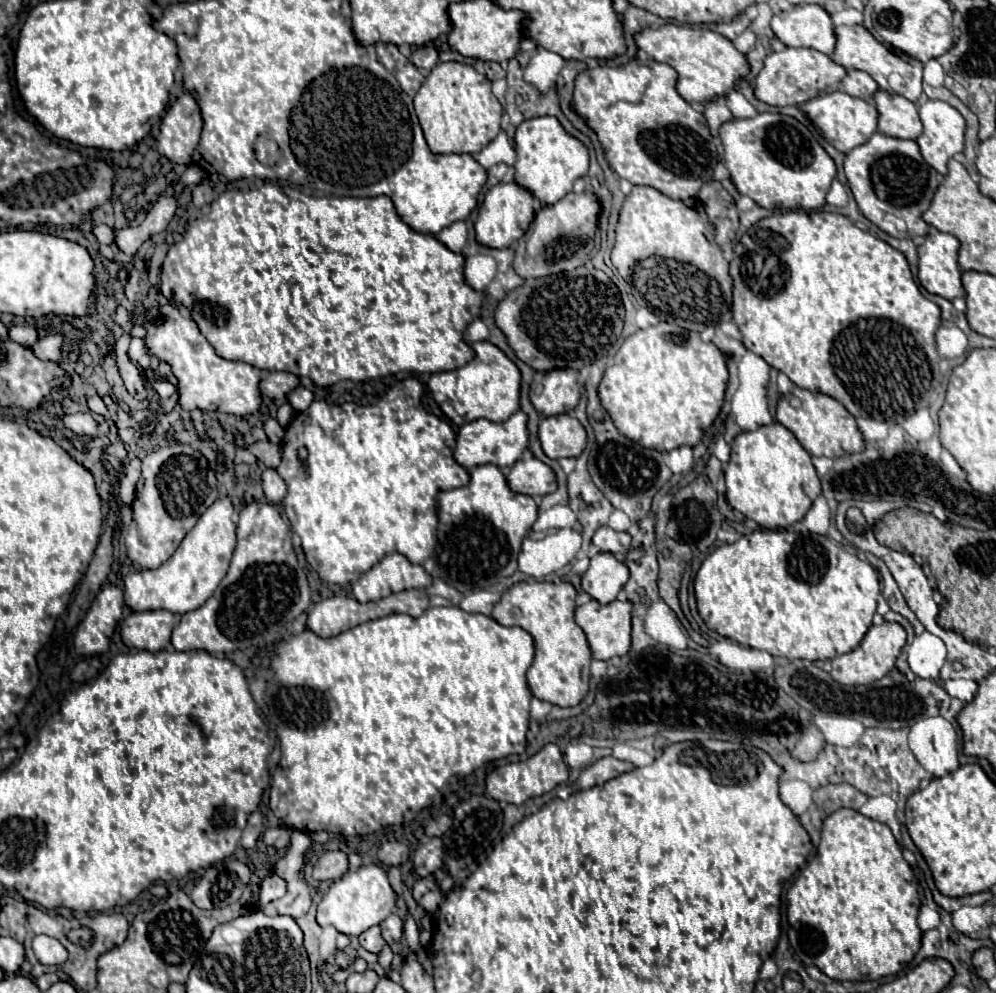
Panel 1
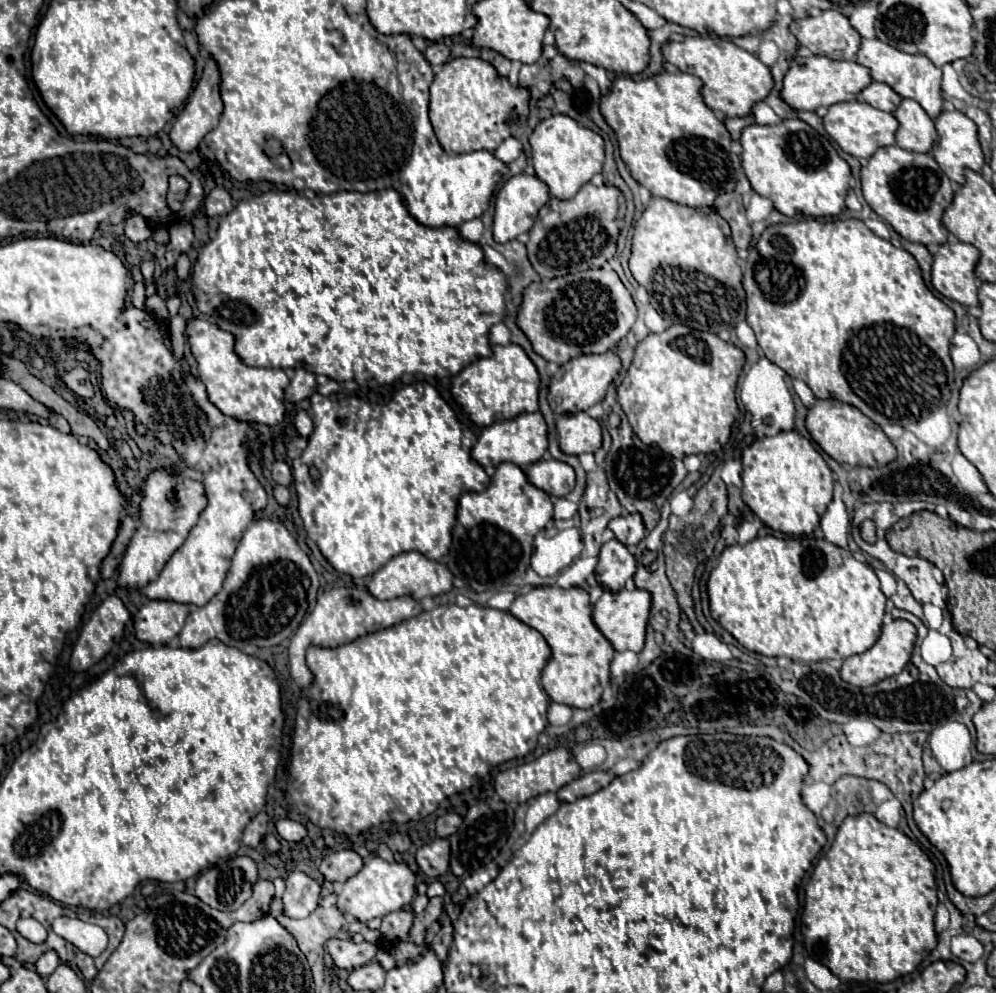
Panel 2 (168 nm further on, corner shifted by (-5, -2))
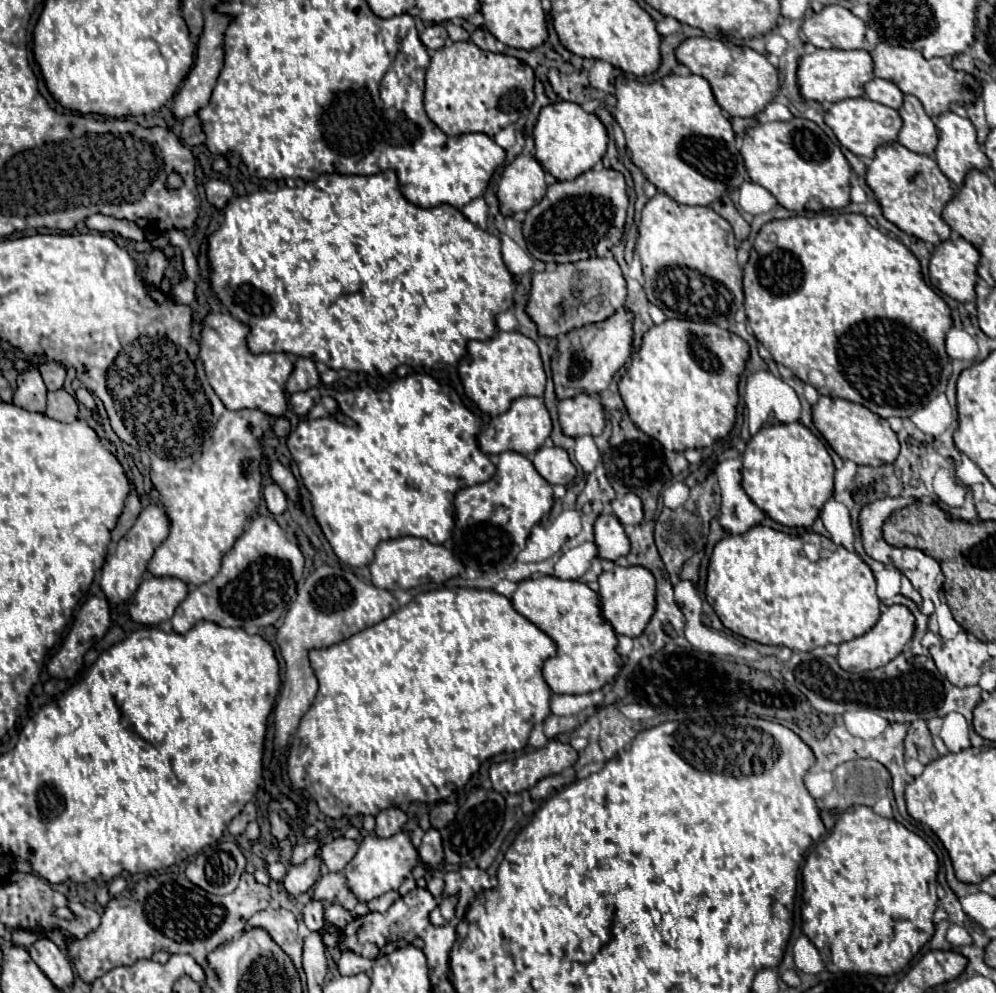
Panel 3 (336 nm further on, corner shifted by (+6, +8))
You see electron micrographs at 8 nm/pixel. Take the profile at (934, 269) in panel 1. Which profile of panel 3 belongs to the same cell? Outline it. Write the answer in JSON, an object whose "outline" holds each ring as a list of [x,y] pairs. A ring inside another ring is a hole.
{"outline":[[[959,234],[935,246],[929,260],[929,280],[943,294],[957,302],[975,300],[979,252]]]}

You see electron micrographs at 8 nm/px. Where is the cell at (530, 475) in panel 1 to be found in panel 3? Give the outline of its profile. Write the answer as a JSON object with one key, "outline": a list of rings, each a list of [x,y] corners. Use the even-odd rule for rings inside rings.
{"outline":[[[543,446],[535,452],[531,462],[549,484],[569,484],[575,478],[575,466],[563,448]]]}

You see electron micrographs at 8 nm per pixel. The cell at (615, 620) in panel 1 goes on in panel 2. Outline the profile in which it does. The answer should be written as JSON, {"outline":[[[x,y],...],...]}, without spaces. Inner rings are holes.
{"outline":[[[622,588],[620,592],[610,592],[606,590],[598,604],[594,606],[594,622],[600,628],[600,632],[612,642],[614,650],[632,650],[640,652],[644,648],[646,640],[646,624],[650,618],[650,606],[652,606],[652,596],[648,590],[634,588],[632,592]]]}

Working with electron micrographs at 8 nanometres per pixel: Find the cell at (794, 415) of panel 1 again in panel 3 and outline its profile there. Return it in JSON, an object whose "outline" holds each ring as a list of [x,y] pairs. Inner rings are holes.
{"outline":[[[821,396],[817,404],[811,406],[811,410],[813,410],[815,428],[843,460],[851,460],[855,464],[865,464],[865,466],[881,466],[881,464],[893,464],[893,460],[897,458],[899,442],[895,432],[889,428],[887,420],[873,414],[865,406],[853,404],[843,398]]]}

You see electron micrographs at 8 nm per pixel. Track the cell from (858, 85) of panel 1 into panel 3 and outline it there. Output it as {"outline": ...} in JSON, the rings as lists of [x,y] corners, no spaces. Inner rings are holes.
{"outline":[[[873,78],[863,86],[863,90],[865,90],[867,98],[871,98],[873,102],[879,102],[883,106],[899,108],[903,104],[903,92],[889,80]]]}

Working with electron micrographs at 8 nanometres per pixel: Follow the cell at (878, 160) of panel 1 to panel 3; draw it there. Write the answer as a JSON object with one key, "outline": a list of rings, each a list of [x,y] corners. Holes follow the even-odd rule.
{"outline":[[[899,142],[879,146],[873,162],[867,166],[865,182],[879,202],[883,216],[897,228],[931,244],[939,244],[949,238],[951,228],[943,222],[941,210],[953,198],[955,190],[931,156],[911,152]]]}

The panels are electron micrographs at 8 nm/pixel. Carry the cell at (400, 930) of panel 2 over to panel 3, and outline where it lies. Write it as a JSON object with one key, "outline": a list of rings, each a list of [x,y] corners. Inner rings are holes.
{"outline":[[[387,892],[387,894],[371,900],[367,906],[371,912],[385,912],[397,898],[399,898],[399,892]]]}

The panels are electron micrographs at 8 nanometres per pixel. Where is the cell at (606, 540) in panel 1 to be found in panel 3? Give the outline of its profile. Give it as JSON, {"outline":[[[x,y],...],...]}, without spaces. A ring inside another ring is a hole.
{"outline":[[[633,492],[625,496],[617,496],[611,502],[611,510],[617,516],[617,520],[621,520],[621,524],[639,524],[643,520],[641,500]]]}

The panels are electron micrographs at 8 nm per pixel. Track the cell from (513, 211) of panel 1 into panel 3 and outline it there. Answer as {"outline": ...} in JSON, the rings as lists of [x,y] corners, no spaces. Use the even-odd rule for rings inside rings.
{"outline":[[[519,154],[511,164],[505,166],[497,200],[503,216],[513,216],[515,212],[527,212],[545,196],[545,170],[533,156]]]}

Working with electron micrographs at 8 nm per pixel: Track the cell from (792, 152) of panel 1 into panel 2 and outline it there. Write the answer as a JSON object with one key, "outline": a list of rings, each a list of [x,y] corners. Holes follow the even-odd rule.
{"outline":[[[794,118],[776,126],[752,124],[742,132],[744,148],[742,168],[752,188],[774,202],[774,208],[788,218],[796,214],[822,218],[838,216],[846,210],[846,194],[850,182],[850,166],[838,156],[834,144],[806,122]]]}

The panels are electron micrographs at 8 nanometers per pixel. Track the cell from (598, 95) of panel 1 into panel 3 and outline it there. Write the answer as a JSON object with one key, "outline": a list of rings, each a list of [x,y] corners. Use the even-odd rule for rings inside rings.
{"outline":[[[669,74],[655,82],[639,82],[617,76],[613,86],[617,98],[613,116],[625,134],[625,146],[631,152],[631,162],[649,178],[657,190],[669,194],[681,204],[709,206],[725,192],[731,192],[733,188],[739,188],[741,182],[749,180],[743,158],[735,148],[735,134],[731,130],[729,118],[723,116],[723,110],[715,102],[711,86],[705,78],[695,74]]]}

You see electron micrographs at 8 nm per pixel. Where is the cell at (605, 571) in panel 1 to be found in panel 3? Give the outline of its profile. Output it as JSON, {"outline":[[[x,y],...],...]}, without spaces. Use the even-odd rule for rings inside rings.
{"outline":[[[601,514],[595,522],[595,544],[601,560],[615,562],[629,554],[629,540],[623,532],[623,524],[613,514]]]}

